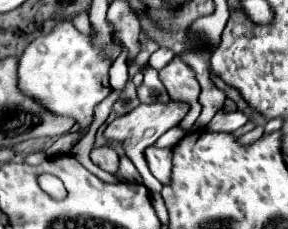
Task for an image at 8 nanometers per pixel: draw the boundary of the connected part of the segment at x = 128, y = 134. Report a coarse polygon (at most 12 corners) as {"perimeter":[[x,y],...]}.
{"perimeter":[[186,102],[140,104],[104,136],[118,140],[144,186],[160,192],[144,150],[190,112]]}

